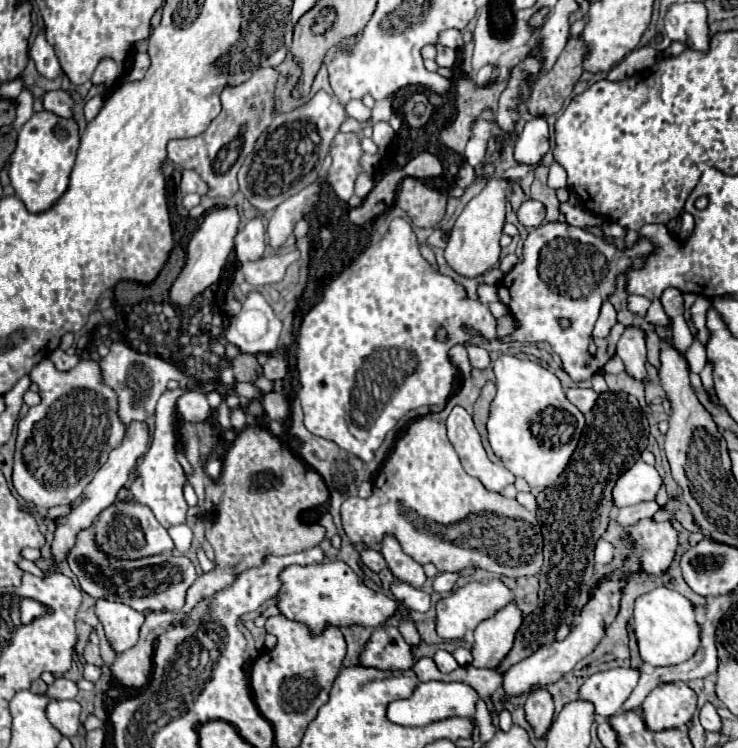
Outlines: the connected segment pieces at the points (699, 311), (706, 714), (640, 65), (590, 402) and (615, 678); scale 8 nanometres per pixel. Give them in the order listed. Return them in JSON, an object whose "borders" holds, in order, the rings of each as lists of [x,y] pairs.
{"borders":[[[[696,296],[694,304],[690,306],[690,320],[696,326],[698,340],[700,340],[700,344],[704,348],[708,344],[708,326],[706,326],[706,312],[708,312],[708,308],[710,308],[710,300],[704,298],[704,296]]],[[[706,702],[706,704],[700,708],[700,724],[702,724],[702,728],[708,730],[708,732],[718,732],[718,730],[722,728],[722,718],[718,716],[716,708],[714,708],[710,702]]],[[[650,46],[638,48],[627,55],[618,66],[614,66],[614,68],[608,72],[606,78],[608,78],[610,82],[624,80],[624,78],[628,78],[630,74],[636,74],[636,72],[642,72],[642,70],[650,68],[656,60],[658,60],[658,52],[656,52],[654,48],[650,48]]],[[[568,388],[568,390],[566,390],[566,398],[568,398],[568,400],[570,400],[570,402],[580,410],[580,412],[588,412],[588,410],[594,406],[598,394],[596,394],[594,390]]],[[[612,668],[590,676],[580,688],[580,698],[590,700],[596,708],[596,714],[610,718],[622,710],[622,704],[628,700],[640,678],[638,668]]]]}

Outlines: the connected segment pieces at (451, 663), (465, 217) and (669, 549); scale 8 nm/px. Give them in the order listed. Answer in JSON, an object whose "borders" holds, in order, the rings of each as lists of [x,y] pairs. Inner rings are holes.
{"borders":[[[[438,650],[438,652],[434,654],[434,662],[436,662],[436,666],[438,666],[442,672],[452,672],[452,670],[458,668],[458,662],[456,662],[454,656],[452,656],[450,652],[446,652],[446,650]]],[[[490,178],[486,188],[474,196],[462,210],[462,214],[456,218],[454,228],[448,238],[448,246],[444,250],[446,262],[460,274],[474,278],[480,276],[482,272],[490,270],[498,258],[500,258],[500,236],[504,228],[504,218],[506,218],[506,204],[508,196],[512,192],[512,182],[506,178]]],[[[648,518],[626,530],[632,534],[646,572],[660,574],[670,566],[678,544],[678,532],[670,522],[654,522]]]]}

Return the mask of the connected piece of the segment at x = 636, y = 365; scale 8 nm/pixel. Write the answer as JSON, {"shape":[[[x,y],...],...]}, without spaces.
{"shape":[[[628,326],[626,332],[620,336],[616,354],[622,358],[626,366],[626,374],[640,380],[642,384],[646,382],[646,344],[644,344],[644,332]]]}

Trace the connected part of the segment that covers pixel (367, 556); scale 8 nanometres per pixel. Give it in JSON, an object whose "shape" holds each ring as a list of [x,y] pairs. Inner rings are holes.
{"shape":[[[364,548],[364,550],[360,550],[360,558],[362,558],[364,566],[368,566],[372,572],[380,572],[382,568],[386,568],[384,556],[382,556],[378,550],[374,550],[374,548]]]}

